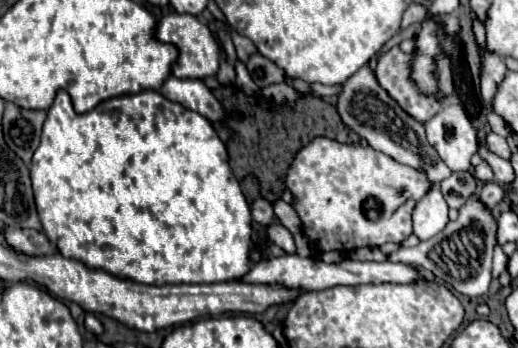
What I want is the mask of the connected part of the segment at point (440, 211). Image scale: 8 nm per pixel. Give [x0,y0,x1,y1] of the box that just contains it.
[414,187,448,241]

